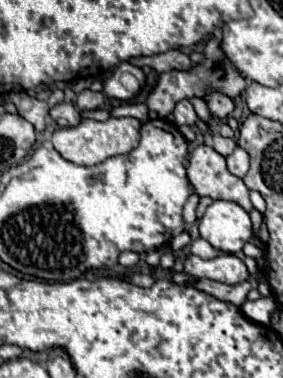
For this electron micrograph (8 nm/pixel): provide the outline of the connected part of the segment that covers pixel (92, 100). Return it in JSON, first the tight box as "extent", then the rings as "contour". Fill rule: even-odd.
{"extent":[77,90,105,110],"contour":[[[83,90],[77,98],[79,110],[97,110],[97,108],[103,106],[103,102],[105,102],[105,94],[93,92],[93,90]]]}

